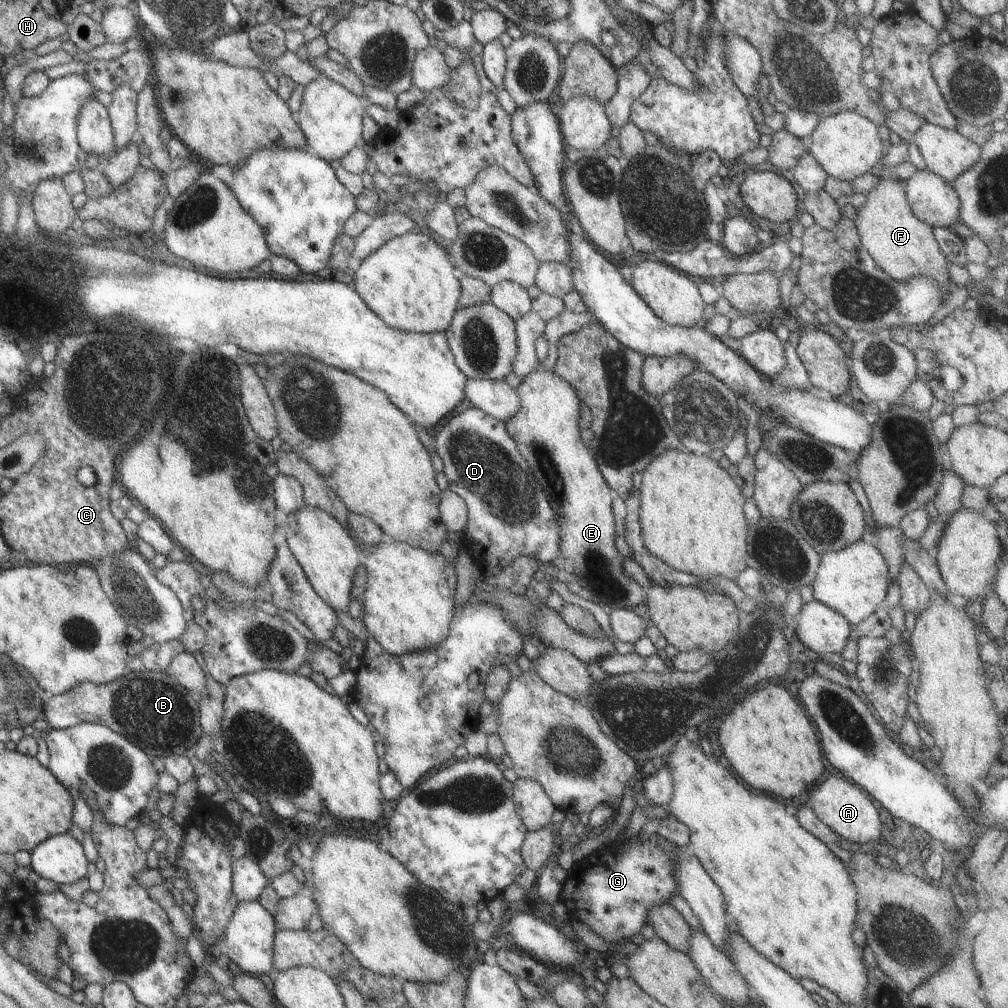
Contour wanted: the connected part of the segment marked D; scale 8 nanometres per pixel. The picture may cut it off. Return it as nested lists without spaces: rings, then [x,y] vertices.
[[[472,406],[444,424],[433,442],[444,464],[448,489],[466,502],[468,518],[463,534],[482,548],[478,558],[484,560],[483,566],[505,567],[519,556],[553,565],[552,560],[560,557],[556,512],[504,422]]]

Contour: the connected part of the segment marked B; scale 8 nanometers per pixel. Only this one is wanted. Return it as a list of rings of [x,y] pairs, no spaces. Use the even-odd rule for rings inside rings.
[[[145,669],[128,672],[110,683],[95,684],[85,681],[67,692],[54,695],[45,703],[44,718],[48,719],[51,729],[66,729],[78,723],[97,723],[134,744],[141,752],[150,757],[166,757],[169,755],[185,755],[190,747],[197,744],[203,733],[199,720],[199,693],[183,688],[174,675],[168,675],[159,669]]]

